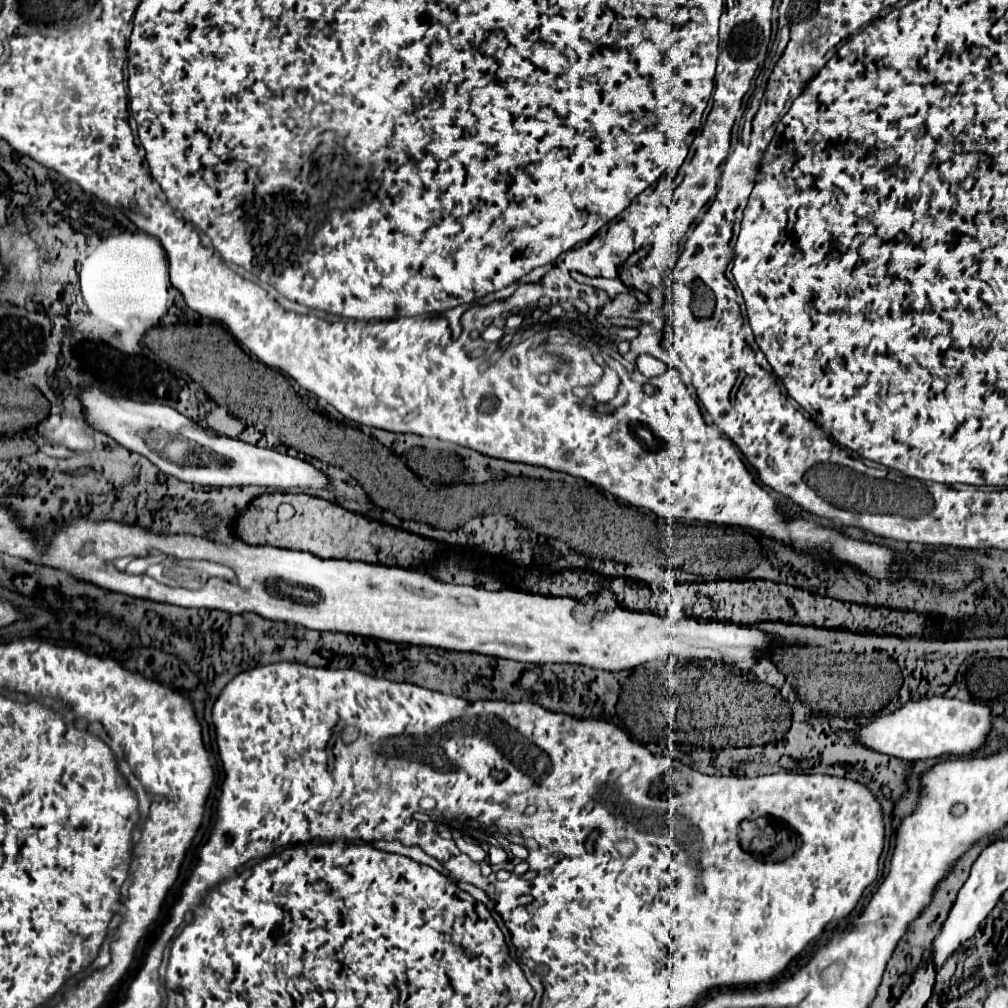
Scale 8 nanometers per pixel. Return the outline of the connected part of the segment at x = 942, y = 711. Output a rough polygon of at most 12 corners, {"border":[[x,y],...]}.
{"border":[[934,696],[858,732],[904,760],[984,748],[986,704]]}

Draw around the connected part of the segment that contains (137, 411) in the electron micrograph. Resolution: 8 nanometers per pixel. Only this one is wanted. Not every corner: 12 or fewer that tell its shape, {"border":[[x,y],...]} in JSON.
{"border":[[86,388],[86,420],[204,486],[332,492],[314,464]]}

